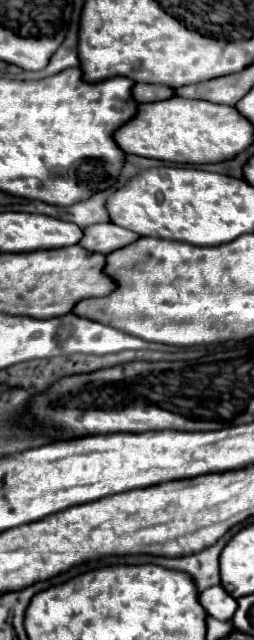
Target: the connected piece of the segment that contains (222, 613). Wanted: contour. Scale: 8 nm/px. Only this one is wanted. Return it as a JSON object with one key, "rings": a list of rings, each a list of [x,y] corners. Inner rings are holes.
{"rings":[[[213,586],[205,592],[201,592],[199,602],[209,616],[213,616],[215,620],[221,620],[221,622],[231,620],[231,616],[235,614],[235,608],[237,608],[235,598],[225,594],[225,590],[221,586]]]}

